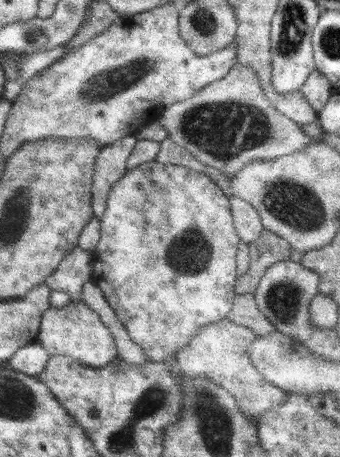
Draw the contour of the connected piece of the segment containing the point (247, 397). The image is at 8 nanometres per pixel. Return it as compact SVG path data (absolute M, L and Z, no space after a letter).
M221 319L210 325L203 325L195 336L176 354L178 367L184 375L192 377L208 377L235 398L240 411L246 419L255 426L259 417L277 409L287 399L287 393L262 377L262 374L252 366L246 348L257 338L248 327L236 325L232 321Z

